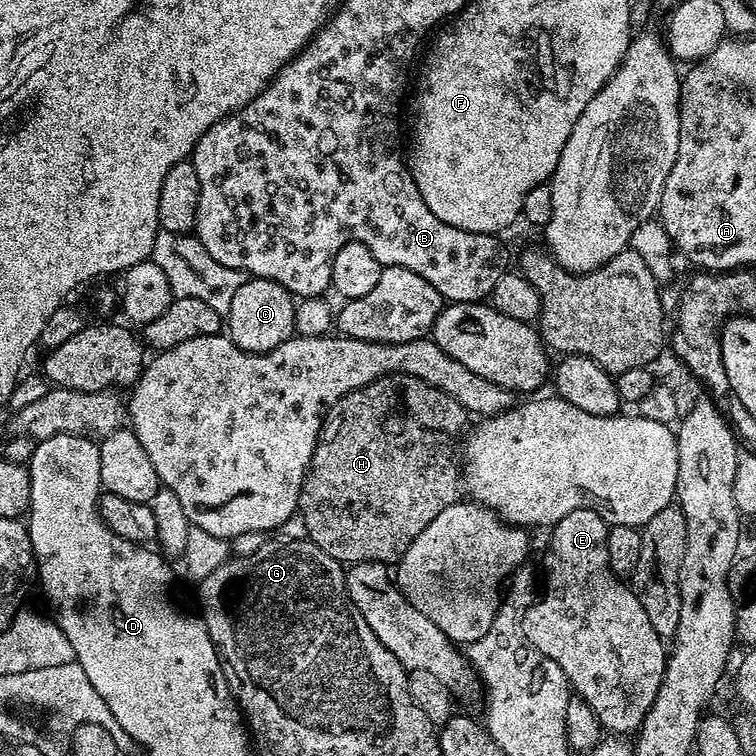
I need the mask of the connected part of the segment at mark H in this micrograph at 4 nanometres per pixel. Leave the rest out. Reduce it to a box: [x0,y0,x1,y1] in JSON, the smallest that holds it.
[298,372,470,566]

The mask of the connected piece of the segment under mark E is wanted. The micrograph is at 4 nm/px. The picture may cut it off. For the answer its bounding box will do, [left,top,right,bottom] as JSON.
[522,508,666,734]

